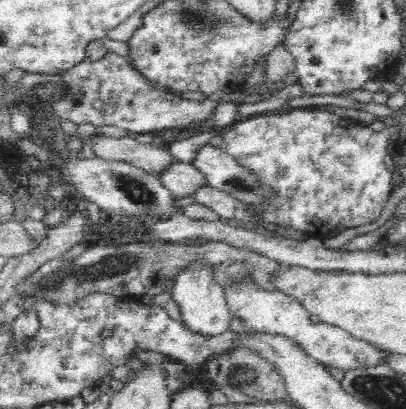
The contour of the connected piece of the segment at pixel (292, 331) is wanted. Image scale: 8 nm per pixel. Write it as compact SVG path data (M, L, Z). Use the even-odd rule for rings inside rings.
M251 274L247 278L235 279L224 288L230 314L243 321L245 329L258 330L266 334L283 334L293 338L303 349L327 368L335 367L347 372L352 368L367 368L385 365L390 353L350 336L346 330L326 324L314 324L310 314L295 298L274 290L265 290Z

